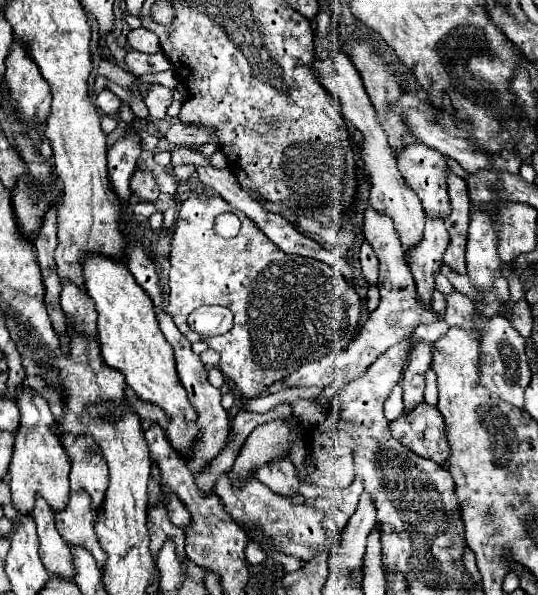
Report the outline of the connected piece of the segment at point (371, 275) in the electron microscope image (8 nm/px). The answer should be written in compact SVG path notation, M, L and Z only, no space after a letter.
M365 240L363 246L361 246L361 268L363 268L365 280L367 280L371 286L375 286L375 284L379 282L379 280L377 280L377 276L379 276L379 260L377 260L377 256L375 256L375 252L373 252L373 248L369 246L367 240Z

